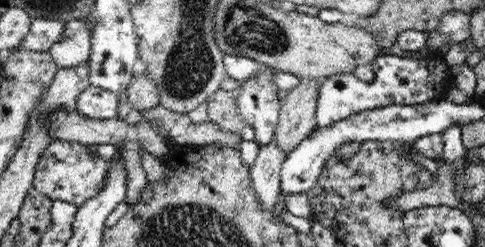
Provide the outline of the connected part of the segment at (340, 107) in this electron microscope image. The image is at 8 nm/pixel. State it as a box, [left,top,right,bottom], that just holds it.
[315,54,451,127]

